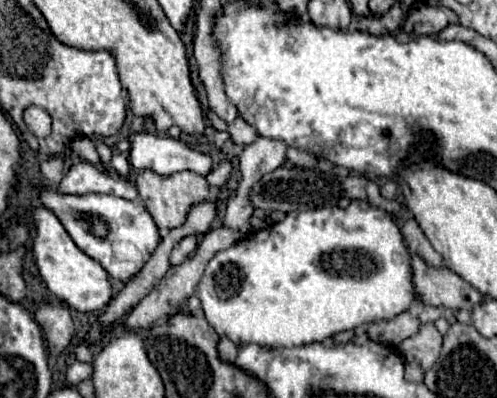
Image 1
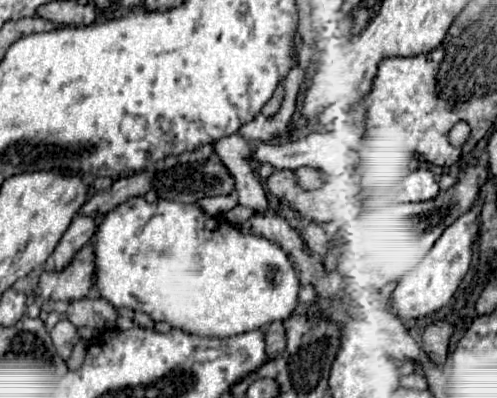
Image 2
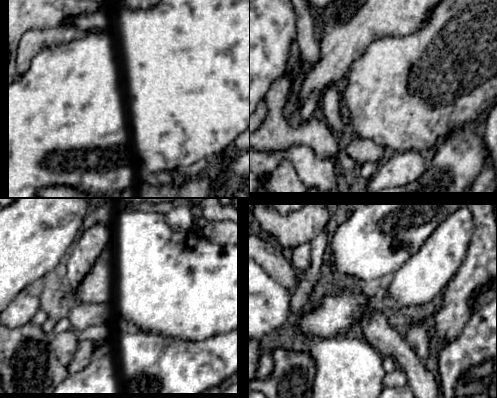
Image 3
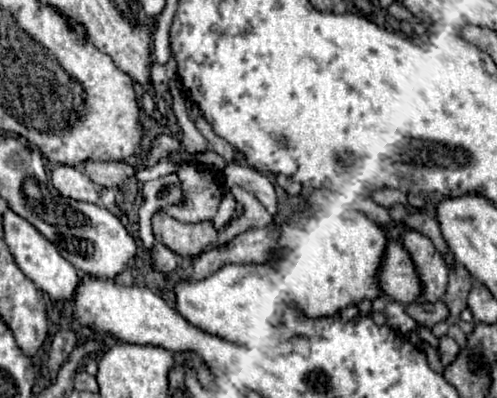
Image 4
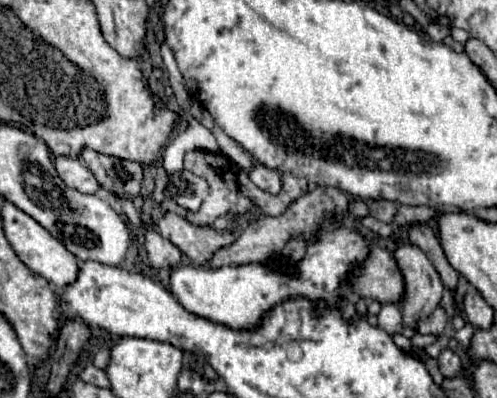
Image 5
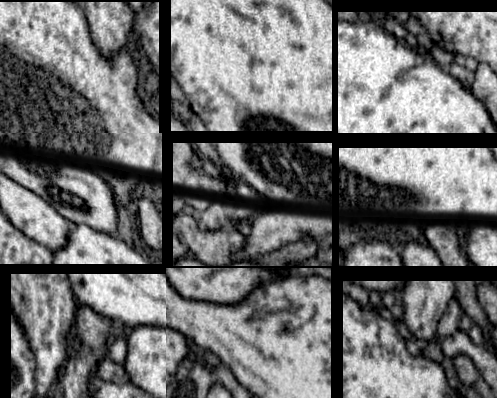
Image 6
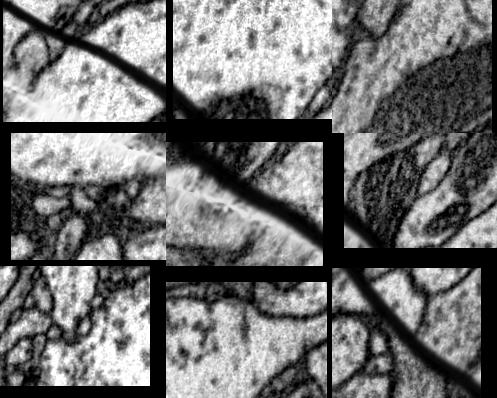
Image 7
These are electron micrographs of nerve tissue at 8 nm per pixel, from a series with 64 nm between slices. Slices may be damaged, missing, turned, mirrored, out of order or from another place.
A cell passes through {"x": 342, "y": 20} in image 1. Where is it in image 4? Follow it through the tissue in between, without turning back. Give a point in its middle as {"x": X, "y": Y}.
{"x": 323, "y": 0}

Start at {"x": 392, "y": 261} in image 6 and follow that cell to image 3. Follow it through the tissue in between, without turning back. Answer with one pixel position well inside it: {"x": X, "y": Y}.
{"x": 100, "y": 286}

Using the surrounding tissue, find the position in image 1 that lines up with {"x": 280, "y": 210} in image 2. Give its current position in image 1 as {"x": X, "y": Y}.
{"x": 215, "y": 220}

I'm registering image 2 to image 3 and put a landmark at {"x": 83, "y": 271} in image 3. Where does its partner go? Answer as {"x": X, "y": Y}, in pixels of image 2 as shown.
{"x": 70, "y": 267}

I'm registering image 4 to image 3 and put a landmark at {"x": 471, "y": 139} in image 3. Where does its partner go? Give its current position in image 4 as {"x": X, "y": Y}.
{"x": 7, "y": 154}

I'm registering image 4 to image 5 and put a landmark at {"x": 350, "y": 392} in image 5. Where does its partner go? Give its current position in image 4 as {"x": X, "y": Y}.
{"x": 356, "y": 384}

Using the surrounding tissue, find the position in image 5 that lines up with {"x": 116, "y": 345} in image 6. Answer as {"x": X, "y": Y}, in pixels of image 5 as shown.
{"x": 104, "y": 354}

